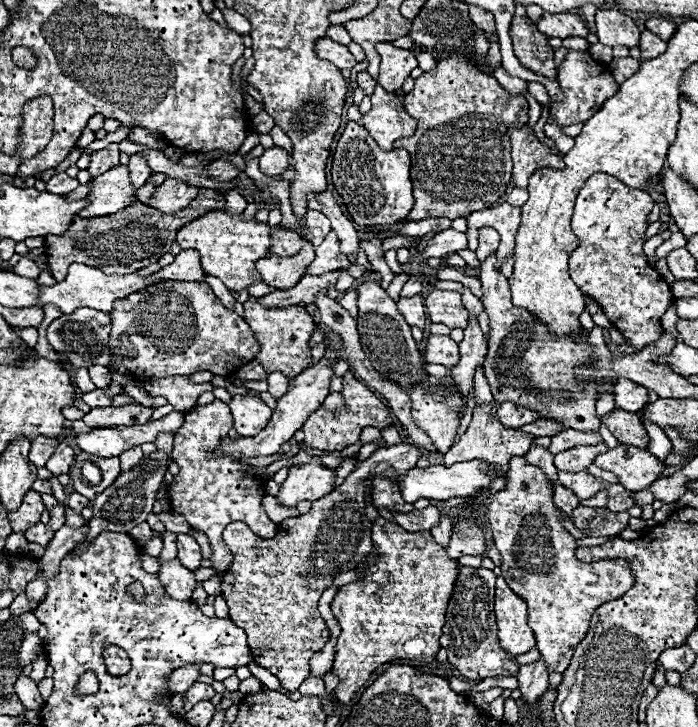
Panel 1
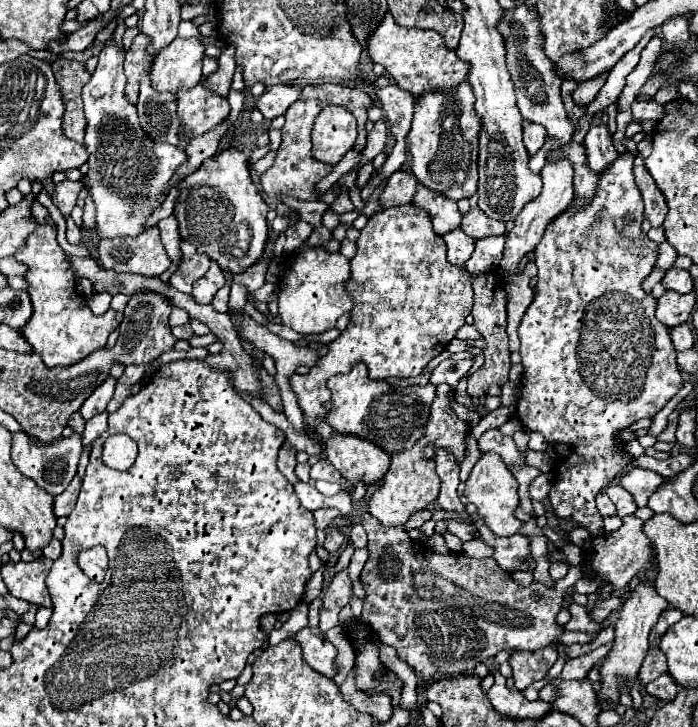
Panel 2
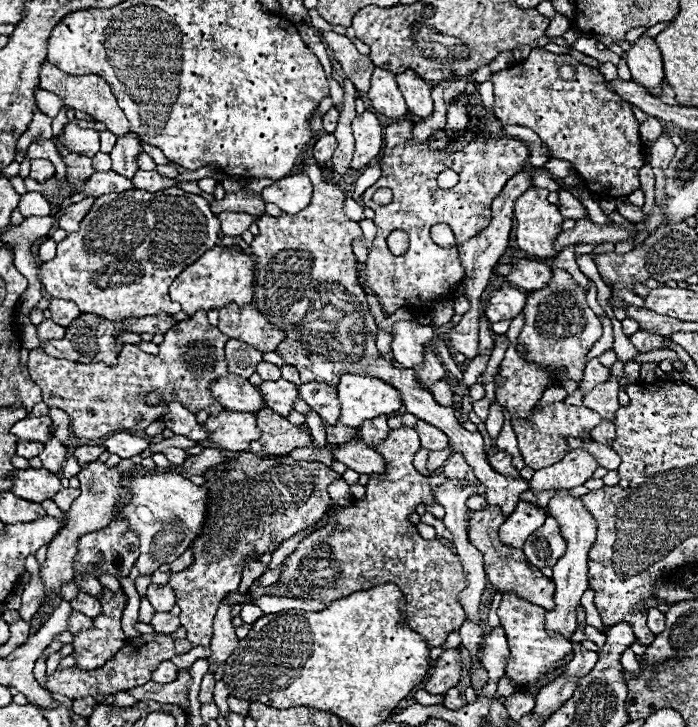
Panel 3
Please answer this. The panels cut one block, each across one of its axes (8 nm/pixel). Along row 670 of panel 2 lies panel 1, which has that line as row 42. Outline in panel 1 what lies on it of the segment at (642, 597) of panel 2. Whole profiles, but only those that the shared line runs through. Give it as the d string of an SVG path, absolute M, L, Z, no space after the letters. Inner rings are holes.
M598 10L596 12L596 28L598 38L606 46L638 46L640 42L640 30L634 24L634 20L618 10Z

